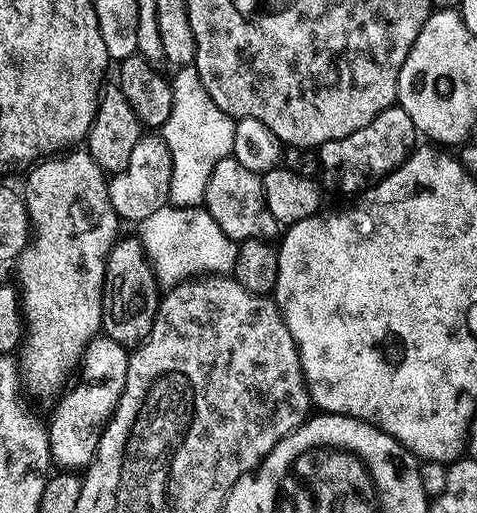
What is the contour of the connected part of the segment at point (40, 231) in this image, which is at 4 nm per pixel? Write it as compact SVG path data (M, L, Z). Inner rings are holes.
M85 148L62 152L50 162L50 165L39 161L25 175L24 184L26 184L24 197L32 237L24 252L16 260L16 267L18 266L16 286L20 291L25 334L20 342L20 351L22 350L20 370L25 381L26 378L30 381L30 390L36 397L54 400L63 393L67 385L66 377L72 374L87 344L99 337L102 328L104 272L110 249L120 237L118 231L120 219L112 208L107 171L102 170L100 164L96 164L90 151Z

